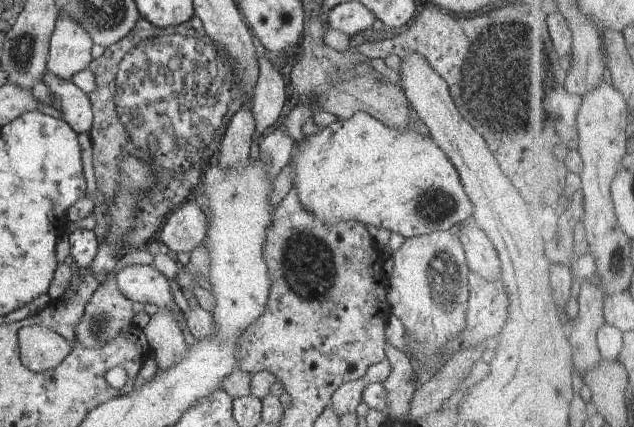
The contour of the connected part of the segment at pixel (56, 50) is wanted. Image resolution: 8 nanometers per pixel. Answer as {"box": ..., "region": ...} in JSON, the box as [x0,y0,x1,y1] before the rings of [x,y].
{"box":[46,16,94,80],"region":[[[58,16],[50,37],[50,50],[46,61],[47,71],[58,78],[69,80],[72,75],[79,73],[81,70],[86,70],[94,60],[91,56],[91,47],[94,44],[91,36],[81,24],[78,24],[69,16]]]}

